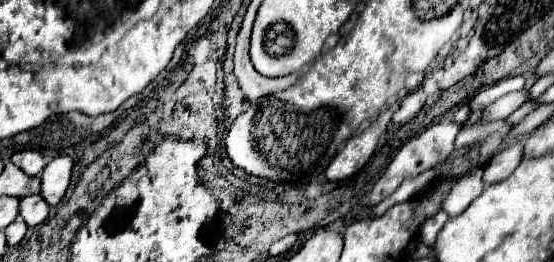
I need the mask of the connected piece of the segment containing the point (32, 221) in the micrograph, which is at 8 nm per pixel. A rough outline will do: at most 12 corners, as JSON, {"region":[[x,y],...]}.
{"region":[[40,194],[20,200],[20,216],[28,226],[46,220],[50,206]]}

